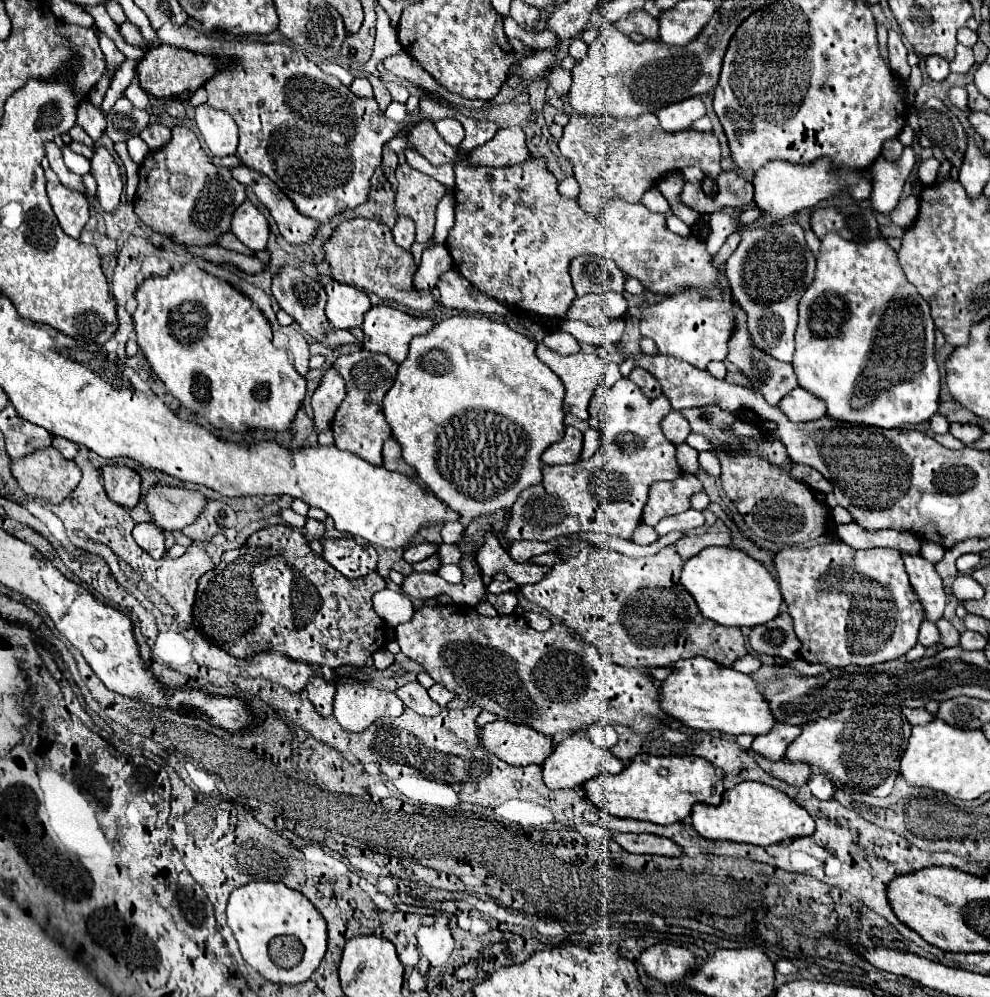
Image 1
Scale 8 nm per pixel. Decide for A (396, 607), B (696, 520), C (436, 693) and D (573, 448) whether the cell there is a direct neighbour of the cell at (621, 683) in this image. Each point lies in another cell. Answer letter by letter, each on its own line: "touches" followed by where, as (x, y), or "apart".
A: touches (404, 622)
B: apart
C: touches (445, 687)
D: apart

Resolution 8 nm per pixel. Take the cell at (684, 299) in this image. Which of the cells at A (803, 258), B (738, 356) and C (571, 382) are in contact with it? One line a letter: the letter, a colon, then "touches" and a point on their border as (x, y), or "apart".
A: touches (729, 282)
B: touches (733, 330)
C: apart

